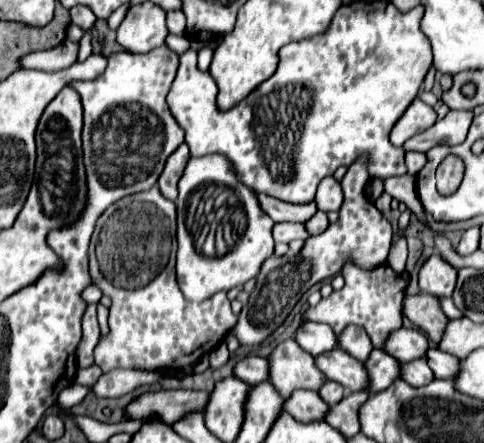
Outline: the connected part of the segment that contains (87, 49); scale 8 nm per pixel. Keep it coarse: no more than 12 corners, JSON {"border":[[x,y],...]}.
{"border":[[85,30],[81,38],[79,60],[85,60],[93,46],[93,32]]}

